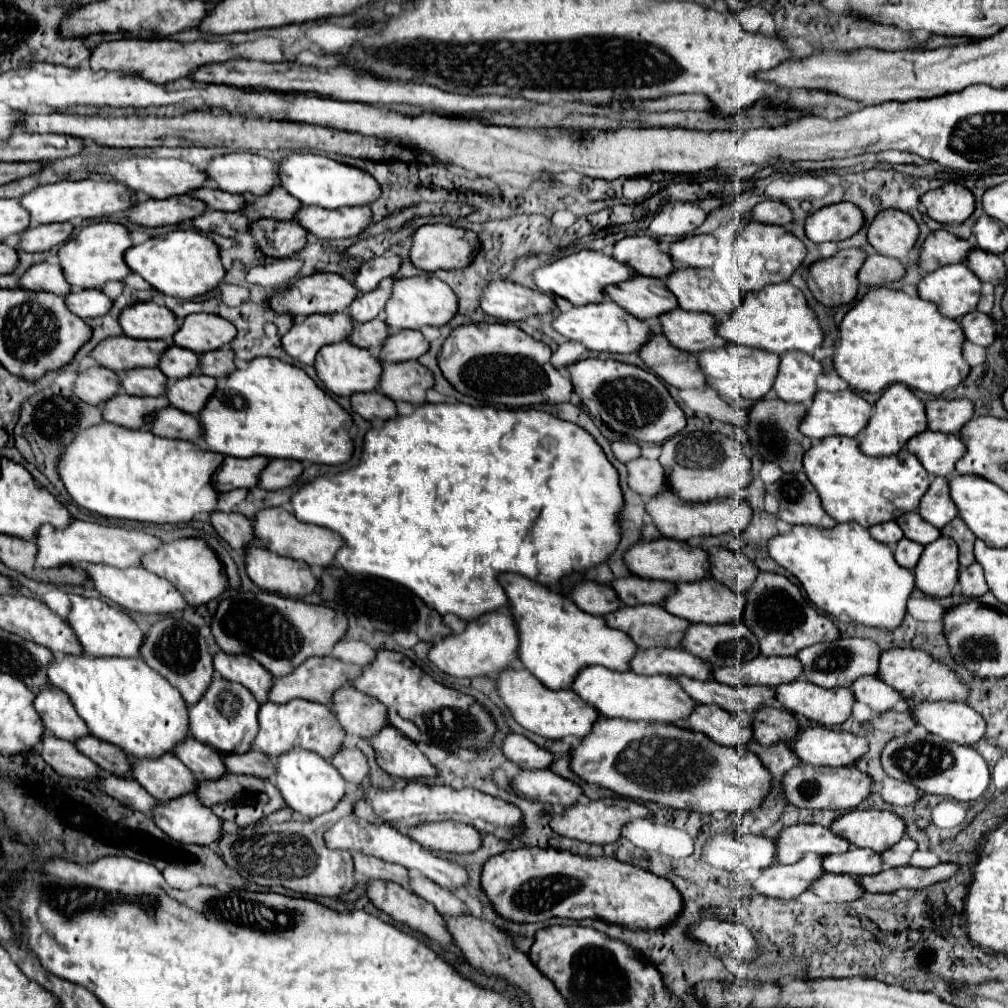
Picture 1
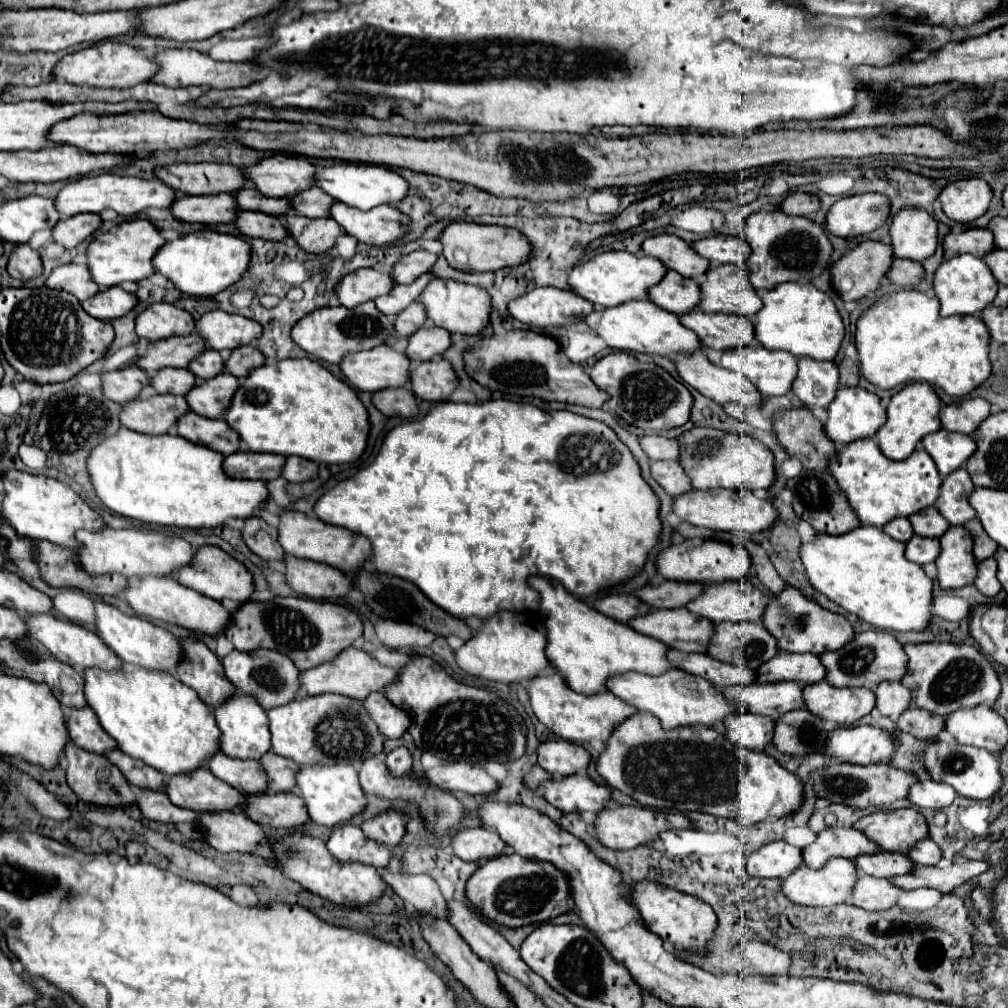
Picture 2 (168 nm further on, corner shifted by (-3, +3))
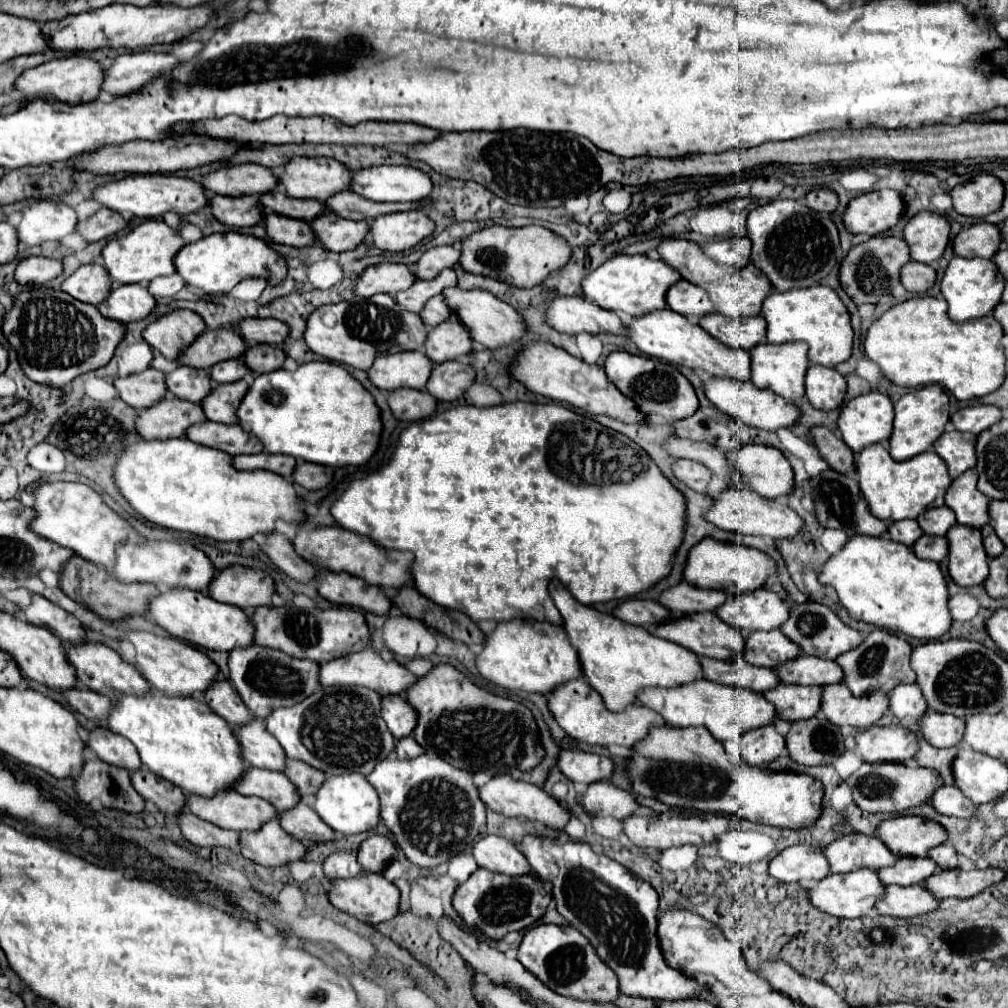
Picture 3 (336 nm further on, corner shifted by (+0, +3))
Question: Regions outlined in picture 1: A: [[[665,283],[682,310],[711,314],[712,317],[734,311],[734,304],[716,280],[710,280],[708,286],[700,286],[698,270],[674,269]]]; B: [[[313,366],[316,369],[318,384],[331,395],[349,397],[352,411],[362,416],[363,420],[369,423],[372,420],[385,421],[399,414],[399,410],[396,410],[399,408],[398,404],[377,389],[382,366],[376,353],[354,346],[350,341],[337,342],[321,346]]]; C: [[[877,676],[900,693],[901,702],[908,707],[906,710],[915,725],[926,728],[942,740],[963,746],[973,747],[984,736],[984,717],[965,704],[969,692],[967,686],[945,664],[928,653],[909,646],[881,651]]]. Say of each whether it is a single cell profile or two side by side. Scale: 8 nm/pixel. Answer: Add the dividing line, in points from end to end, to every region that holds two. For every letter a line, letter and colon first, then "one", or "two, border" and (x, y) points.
A: one
B: two, border (377, 389), (351, 393), (348, 396)
C: two, border (901, 696), (903, 695), (910, 705), (924, 699), (964, 701)

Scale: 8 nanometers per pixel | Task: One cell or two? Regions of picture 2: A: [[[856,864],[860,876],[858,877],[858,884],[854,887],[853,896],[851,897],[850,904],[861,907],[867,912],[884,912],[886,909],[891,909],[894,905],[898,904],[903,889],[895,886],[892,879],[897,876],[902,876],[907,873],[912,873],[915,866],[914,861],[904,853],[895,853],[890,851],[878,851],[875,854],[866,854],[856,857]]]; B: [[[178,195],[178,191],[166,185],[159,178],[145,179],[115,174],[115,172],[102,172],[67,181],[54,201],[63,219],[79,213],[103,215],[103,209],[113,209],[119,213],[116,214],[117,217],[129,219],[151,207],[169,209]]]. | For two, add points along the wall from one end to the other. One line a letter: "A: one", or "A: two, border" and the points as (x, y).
A: two, border (860, 874), (864, 873), (891, 880)
B: one

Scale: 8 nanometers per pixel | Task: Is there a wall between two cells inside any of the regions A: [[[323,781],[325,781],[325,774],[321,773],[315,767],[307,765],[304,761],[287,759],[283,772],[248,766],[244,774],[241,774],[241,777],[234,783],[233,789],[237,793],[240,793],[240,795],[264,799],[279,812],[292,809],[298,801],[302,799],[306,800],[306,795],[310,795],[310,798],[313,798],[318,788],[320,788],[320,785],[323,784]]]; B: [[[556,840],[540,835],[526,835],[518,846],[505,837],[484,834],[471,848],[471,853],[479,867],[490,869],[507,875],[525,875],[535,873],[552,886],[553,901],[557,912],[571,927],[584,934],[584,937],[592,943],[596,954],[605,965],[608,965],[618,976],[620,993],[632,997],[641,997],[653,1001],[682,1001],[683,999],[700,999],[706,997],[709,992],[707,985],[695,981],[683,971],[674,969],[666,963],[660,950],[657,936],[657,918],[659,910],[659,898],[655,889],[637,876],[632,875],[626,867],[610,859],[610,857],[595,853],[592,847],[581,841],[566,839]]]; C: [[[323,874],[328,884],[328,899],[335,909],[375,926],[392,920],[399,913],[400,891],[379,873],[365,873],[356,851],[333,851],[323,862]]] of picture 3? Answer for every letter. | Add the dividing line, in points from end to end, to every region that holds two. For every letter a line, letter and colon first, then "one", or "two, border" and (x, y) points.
A: two, border (283, 771), (283, 774), (293, 784), (297, 794), (302, 798)
B: two, border (518, 846), (517, 849), (527, 860), (531, 871)
C: two, border (362, 872), (356, 876), (329, 879), (327, 881)

